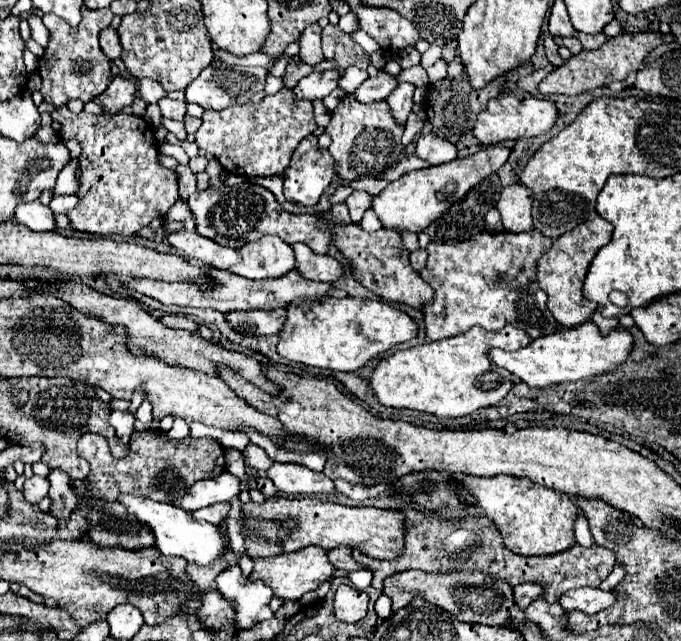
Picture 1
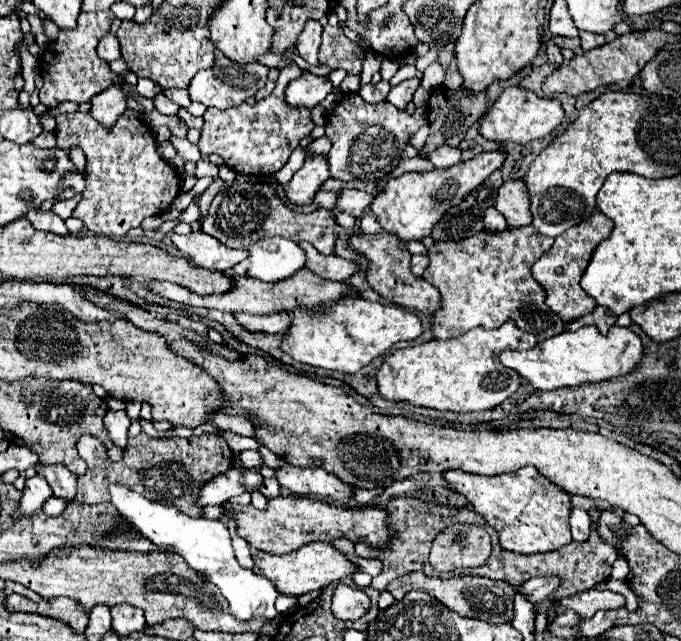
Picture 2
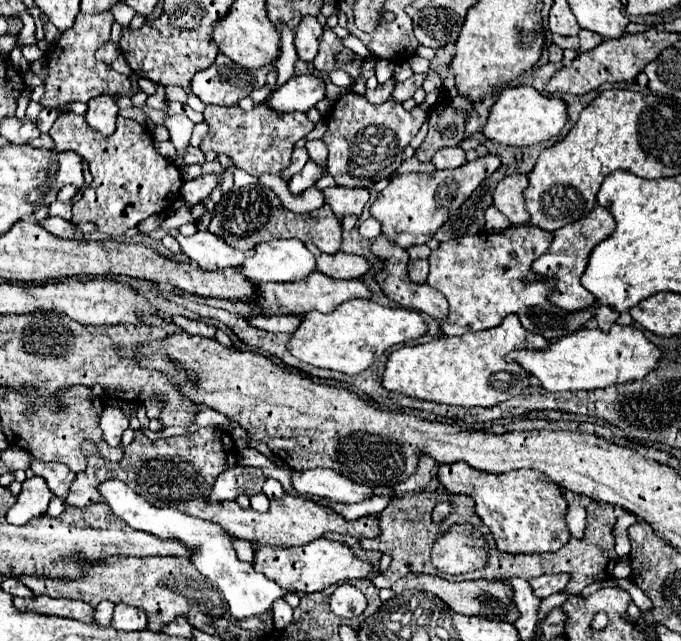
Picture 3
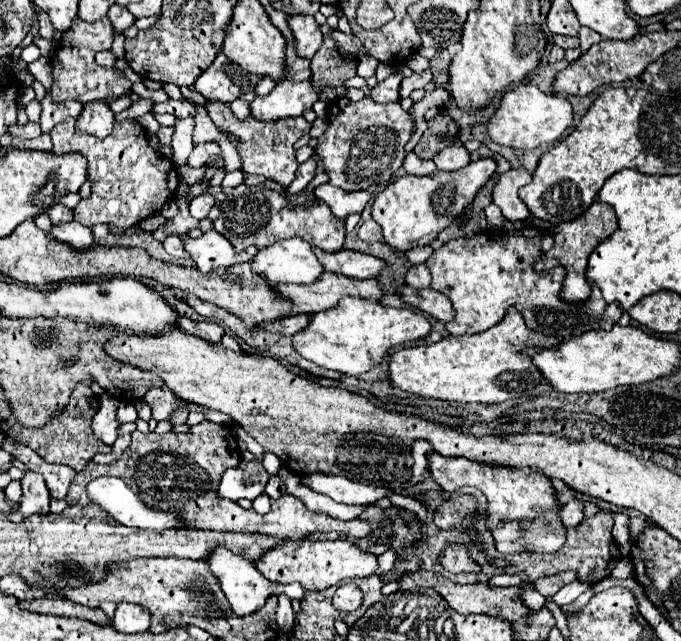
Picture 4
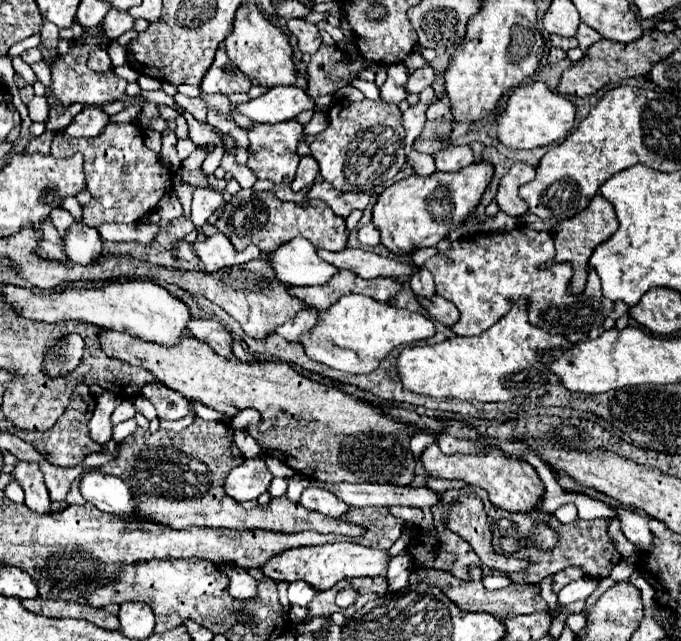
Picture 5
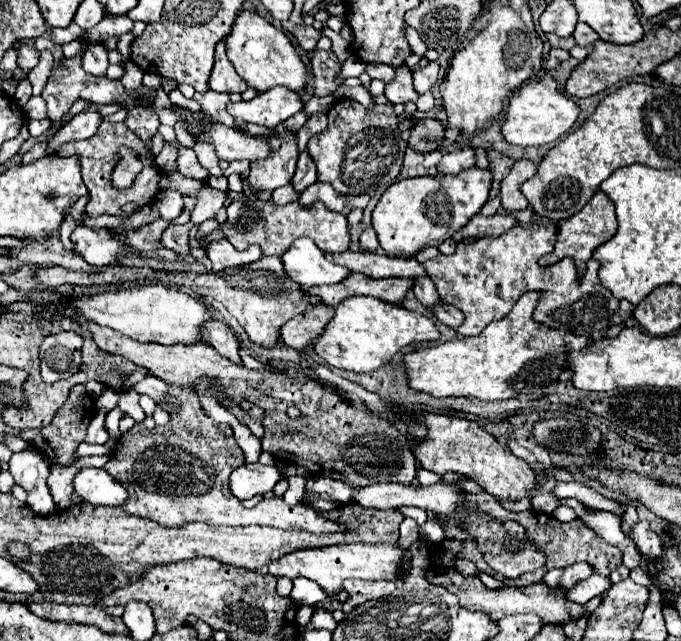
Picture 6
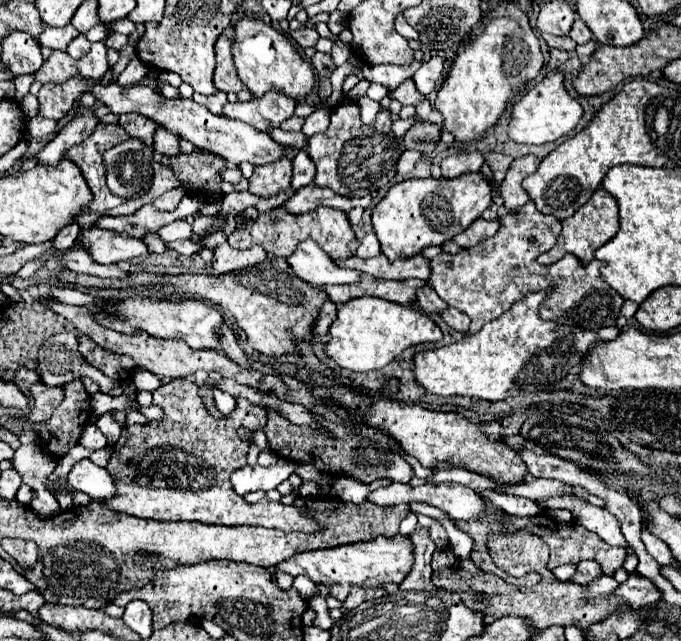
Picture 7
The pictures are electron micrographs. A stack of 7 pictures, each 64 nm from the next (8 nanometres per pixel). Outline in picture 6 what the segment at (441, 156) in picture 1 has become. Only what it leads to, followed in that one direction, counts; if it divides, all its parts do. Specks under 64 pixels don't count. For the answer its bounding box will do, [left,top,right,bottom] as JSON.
[436,146,476,174]

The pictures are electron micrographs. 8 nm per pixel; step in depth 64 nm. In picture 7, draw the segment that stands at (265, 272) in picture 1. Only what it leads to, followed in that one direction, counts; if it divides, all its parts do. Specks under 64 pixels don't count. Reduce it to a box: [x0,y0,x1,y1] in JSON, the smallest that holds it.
[286,240,360,286]

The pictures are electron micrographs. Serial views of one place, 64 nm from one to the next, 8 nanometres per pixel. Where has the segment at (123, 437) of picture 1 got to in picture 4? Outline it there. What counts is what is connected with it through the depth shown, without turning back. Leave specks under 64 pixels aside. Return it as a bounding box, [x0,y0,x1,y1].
[92,394,120,446]

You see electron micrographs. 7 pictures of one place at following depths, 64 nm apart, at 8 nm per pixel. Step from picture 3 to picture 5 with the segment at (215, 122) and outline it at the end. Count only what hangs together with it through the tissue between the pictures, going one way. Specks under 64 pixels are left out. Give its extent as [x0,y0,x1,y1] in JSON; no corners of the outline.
[244,118,304,184]

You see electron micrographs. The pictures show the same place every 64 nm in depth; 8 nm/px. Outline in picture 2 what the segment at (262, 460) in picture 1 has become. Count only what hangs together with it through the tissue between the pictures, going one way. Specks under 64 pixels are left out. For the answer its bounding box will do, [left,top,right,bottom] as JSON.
[258,446,285,468]

